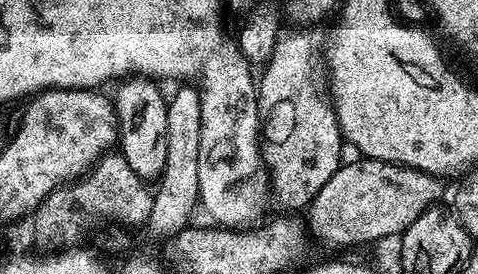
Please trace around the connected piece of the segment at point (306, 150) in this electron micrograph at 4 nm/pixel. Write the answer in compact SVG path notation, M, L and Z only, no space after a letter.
M289 30L289 40L277 38L273 57L264 65L257 84L257 106L263 117L263 164L273 175L275 196L293 208L304 209L326 185L327 180L335 174L343 163L341 144L343 137L337 121L337 112L333 108L325 108L321 100L317 100L317 92L313 92L313 64L309 64L309 56L317 52L317 39L322 33L317 30L299 32Z

